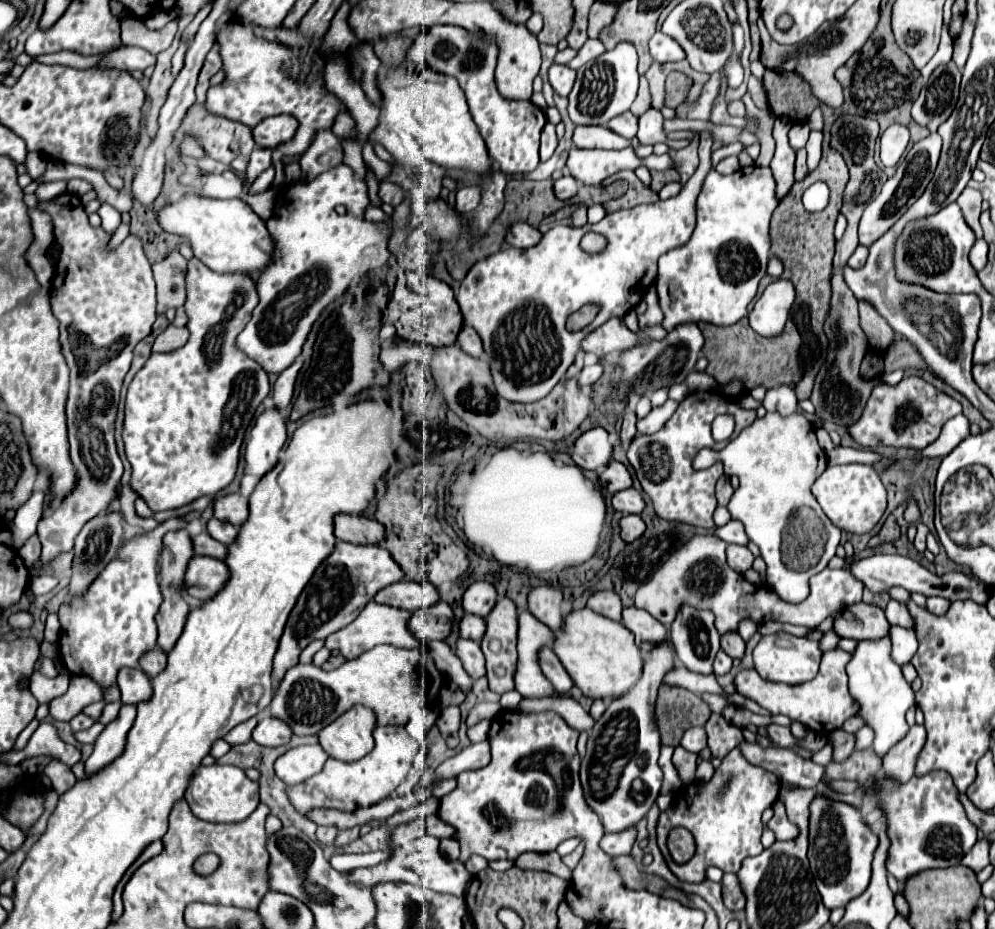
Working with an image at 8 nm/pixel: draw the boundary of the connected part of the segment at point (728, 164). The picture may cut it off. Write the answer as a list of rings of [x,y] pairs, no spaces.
[[[725,157],[715,165],[715,171],[719,171],[721,175],[729,175],[729,173],[735,173],[739,167],[741,165],[739,165],[737,157]]]

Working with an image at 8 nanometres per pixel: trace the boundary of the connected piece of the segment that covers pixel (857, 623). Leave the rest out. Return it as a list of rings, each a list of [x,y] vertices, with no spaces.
[[[863,601],[845,607],[843,611],[833,615],[833,631],[839,637],[849,639],[879,639],[887,635],[887,619],[883,609],[877,605],[867,605]]]

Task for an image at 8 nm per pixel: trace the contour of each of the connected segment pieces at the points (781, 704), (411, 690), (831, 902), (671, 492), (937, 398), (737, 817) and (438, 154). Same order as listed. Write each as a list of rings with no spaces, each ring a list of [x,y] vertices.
[[[831,649],[831,651],[823,653],[821,669],[819,669],[817,677],[803,685],[795,685],[795,687],[761,679],[759,673],[755,673],[753,669],[741,671],[735,677],[735,685],[741,695],[757,701],[769,713],[773,713],[773,715],[781,713],[795,721],[801,721],[807,729],[811,729],[815,733],[831,733],[833,729],[839,729],[857,711],[857,705],[847,691],[845,665],[849,663],[849,659],[851,659],[851,653],[841,651],[841,649]]]
[[[379,645],[345,661],[335,671],[323,671],[317,665],[299,663],[283,677],[283,683],[269,705],[269,713],[283,719],[295,735],[317,735],[355,703],[371,707],[377,713],[379,725],[401,725],[401,717],[407,715],[405,709],[413,709],[413,695],[421,691],[421,679],[417,673],[419,661],[427,659],[427,653],[421,649]]]
[[[815,797],[815,801],[811,803],[809,823],[809,863],[823,905],[829,911],[845,907],[851,899],[859,897],[867,889],[877,843],[877,837],[863,823],[859,809],[845,803],[829,801],[825,797]]]
[[[717,391],[709,393],[689,393],[673,413],[673,417],[653,435],[637,435],[633,443],[627,449],[627,459],[631,467],[635,469],[635,475],[645,491],[649,495],[655,513],[661,519],[669,521],[681,521],[695,527],[713,529],[713,511],[717,507],[715,499],[715,483],[723,475],[723,465],[715,463],[711,469],[695,471],[691,467],[693,457],[699,449],[709,447],[713,451],[721,451],[727,441],[717,443],[711,437],[711,423],[717,415],[731,413],[735,417],[735,431],[733,437],[737,437],[745,427],[749,427],[755,421],[755,411],[747,411],[737,407],[727,395],[721,395]]]
[[[905,377],[897,387],[875,385],[861,419],[849,429],[849,433],[859,445],[865,447],[883,443],[891,447],[913,447],[921,451],[939,437],[945,421],[957,413],[961,413],[961,405],[957,401],[919,377]]]
[[[739,749],[729,751],[707,783],[693,783],[677,791],[673,795],[673,805],[659,815],[657,843],[665,843],[667,831],[679,825],[687,827],[695,835],[695,857],[685,865],[677,865],[667,855],[669,869],[679,877],[679,881],[687,883],[705,881],[709,865],[715,865],[727,873],[737,873],[745,857],[753,857],[763,851],[761,813],[777,801],[777,795],[779,779],[771,771],[751,765]]]
[[[405,65],[397,69],[383,67],[381,75],[381,113],[389,125],[395,125],[411,133],[423,145],[425,157],[435,165],[445,169],[473,171],[477,175],[489,175],[493,161],[487,153],[485,141],[475,121],[469,115],[469,107],[457,79],[431,69],[425,69],[417,75]]]

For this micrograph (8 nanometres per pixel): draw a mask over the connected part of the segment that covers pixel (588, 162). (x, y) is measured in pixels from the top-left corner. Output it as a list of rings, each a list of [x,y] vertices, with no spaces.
[[[577,149],[569,151],[567,169],[569,173],[581,181],[583,185],[601,185],[607,177],[621,169],[635,171],[639,165],[647,165],[649,169],[667,169],[673,167],[669,155],[649,155],[645,159],[635,157],[631,149],[623,151],[601,151],[601,149]]]

